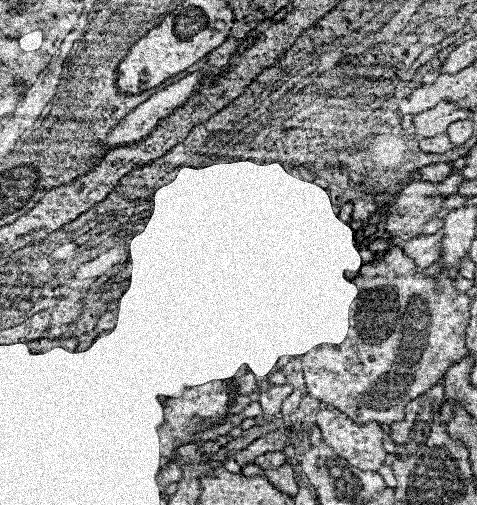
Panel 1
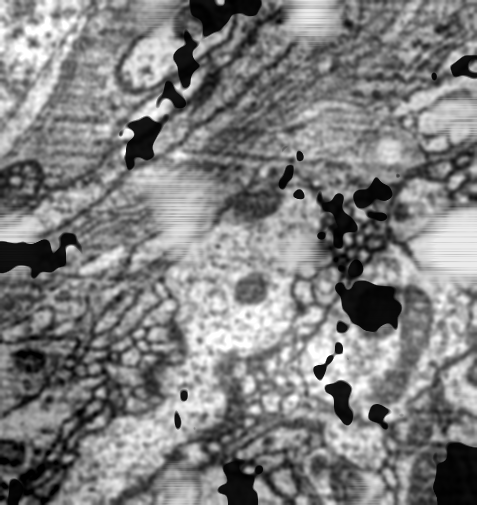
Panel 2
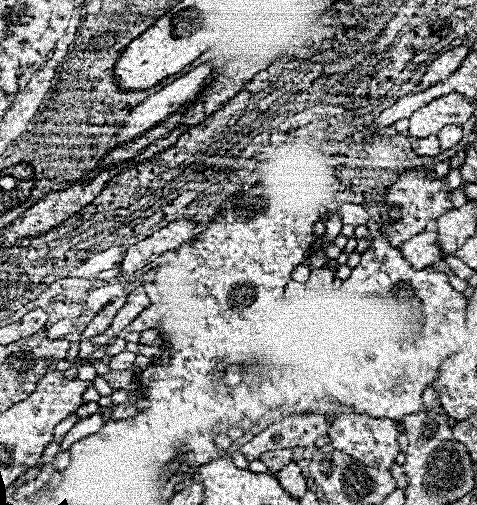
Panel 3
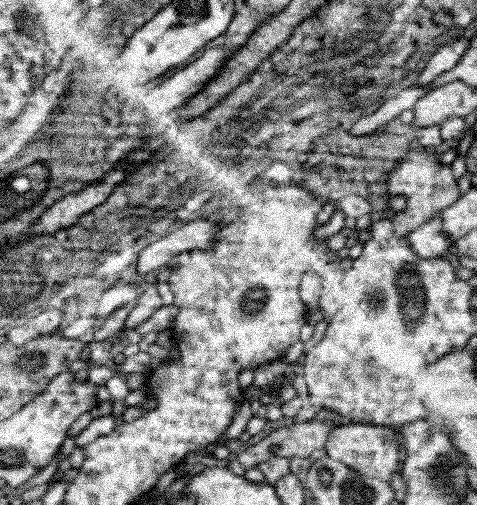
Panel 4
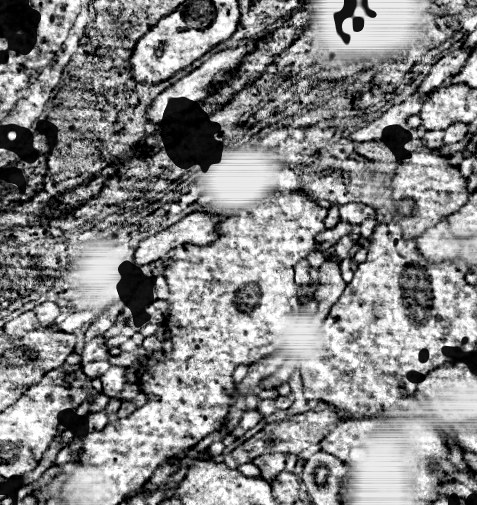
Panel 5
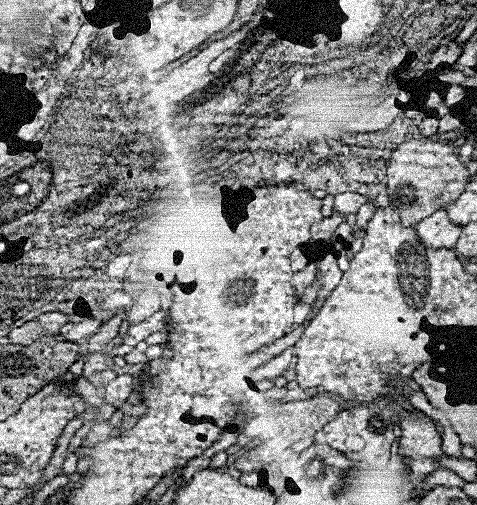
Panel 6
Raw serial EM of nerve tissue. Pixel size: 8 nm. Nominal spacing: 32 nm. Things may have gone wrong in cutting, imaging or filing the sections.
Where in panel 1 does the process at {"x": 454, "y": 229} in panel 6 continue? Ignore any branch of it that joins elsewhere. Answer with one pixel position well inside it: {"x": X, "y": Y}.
{"x": 426, "y": 251}

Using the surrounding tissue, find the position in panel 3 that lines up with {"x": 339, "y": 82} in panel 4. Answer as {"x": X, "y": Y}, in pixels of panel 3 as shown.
{"x": 336, "y": 90}

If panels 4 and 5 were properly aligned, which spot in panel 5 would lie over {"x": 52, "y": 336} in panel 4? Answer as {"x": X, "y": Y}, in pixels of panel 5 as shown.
{"x": 47, "y": 331}

